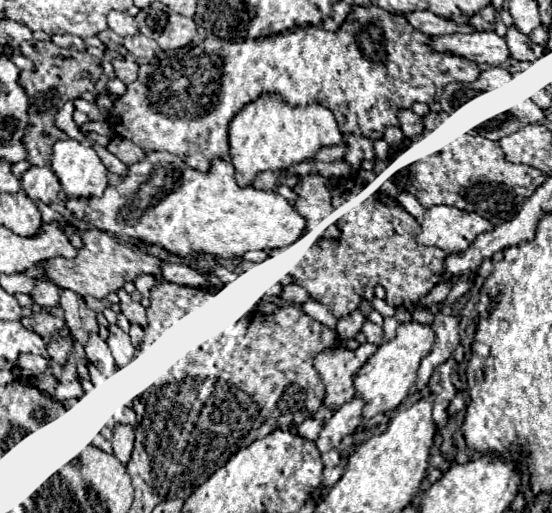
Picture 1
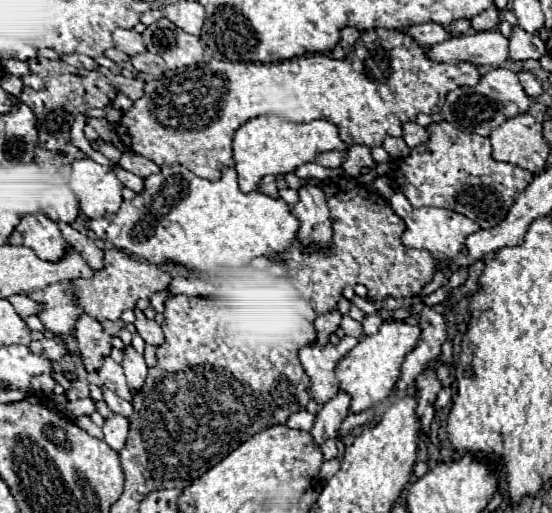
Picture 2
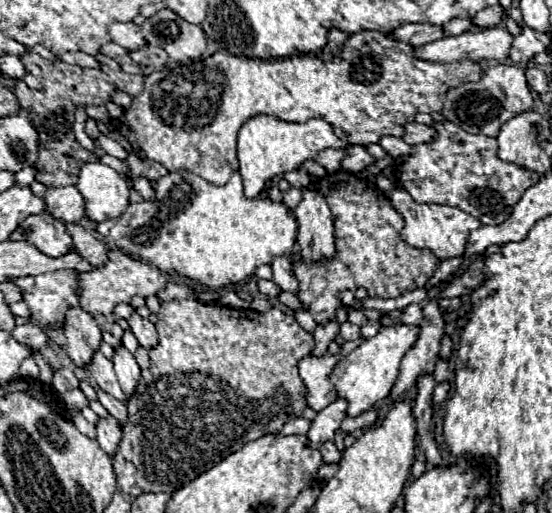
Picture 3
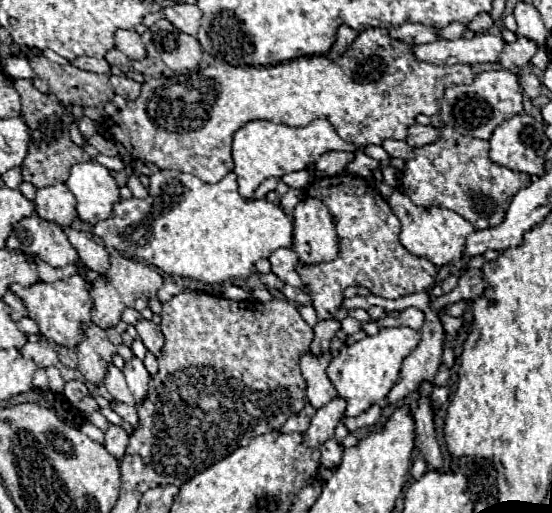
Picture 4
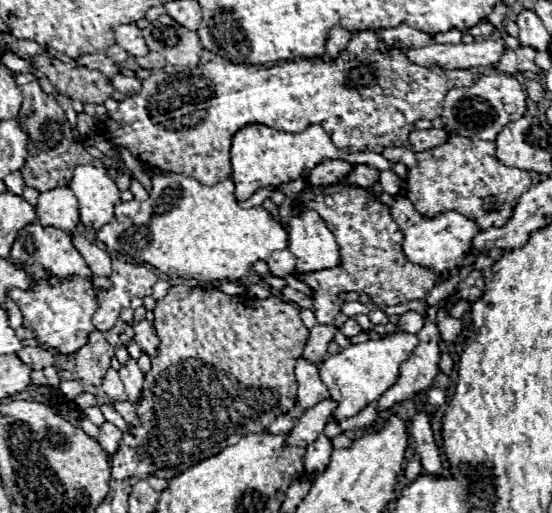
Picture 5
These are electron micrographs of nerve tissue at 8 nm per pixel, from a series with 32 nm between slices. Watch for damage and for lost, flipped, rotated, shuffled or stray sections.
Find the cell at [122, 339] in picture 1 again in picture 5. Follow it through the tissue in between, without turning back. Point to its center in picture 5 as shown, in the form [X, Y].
[132, 379]

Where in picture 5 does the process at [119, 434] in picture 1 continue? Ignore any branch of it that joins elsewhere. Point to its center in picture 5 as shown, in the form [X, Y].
[110, 436]

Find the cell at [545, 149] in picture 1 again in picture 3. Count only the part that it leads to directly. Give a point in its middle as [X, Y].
[527, 142]

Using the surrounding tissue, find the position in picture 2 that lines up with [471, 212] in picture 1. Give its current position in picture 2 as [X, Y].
[461, 214]

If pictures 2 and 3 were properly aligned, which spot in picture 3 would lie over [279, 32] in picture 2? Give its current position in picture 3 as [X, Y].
[275, 28]

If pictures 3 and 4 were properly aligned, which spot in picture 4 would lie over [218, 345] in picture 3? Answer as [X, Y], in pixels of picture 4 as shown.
[220, 337]

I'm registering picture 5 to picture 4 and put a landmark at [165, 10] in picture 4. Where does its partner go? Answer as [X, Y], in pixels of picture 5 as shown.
[166, 4]

